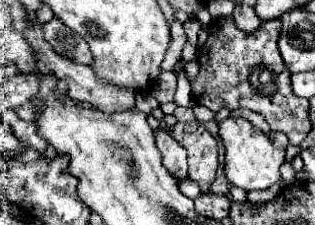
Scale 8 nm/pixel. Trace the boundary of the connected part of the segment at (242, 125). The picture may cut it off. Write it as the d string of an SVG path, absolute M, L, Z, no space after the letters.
M227 118L219 122L219 136L225 144L225 174L231 186L243 190L265 190L281 180L279 168L285 164L285 150L275 148L269 136L245 118Z

